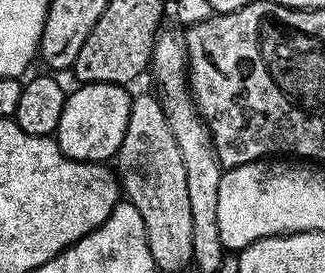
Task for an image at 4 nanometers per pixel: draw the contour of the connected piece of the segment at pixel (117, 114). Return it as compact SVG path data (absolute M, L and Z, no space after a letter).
M89 82L74 87L75 91L67 94L67 103L63 105L61 120L54 132L54 139L59 144L59 151L66 158L72 158L74 162L98 162L107 164L118 155L121 148L121 140L125 140L125 128L129 124L129 112L131 111L132 95L127 86L117 84L97 84Z

